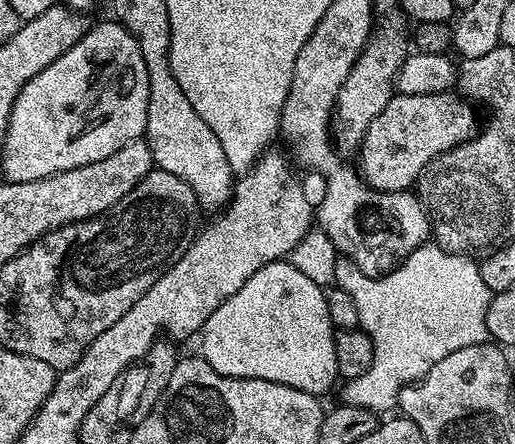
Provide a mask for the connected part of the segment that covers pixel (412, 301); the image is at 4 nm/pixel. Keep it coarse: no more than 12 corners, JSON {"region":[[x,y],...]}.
{"region":[[419,245],[380,277],[339,256],[335,286],[372,339],[343,404],[489,340],[493,293],[467,254]]}

